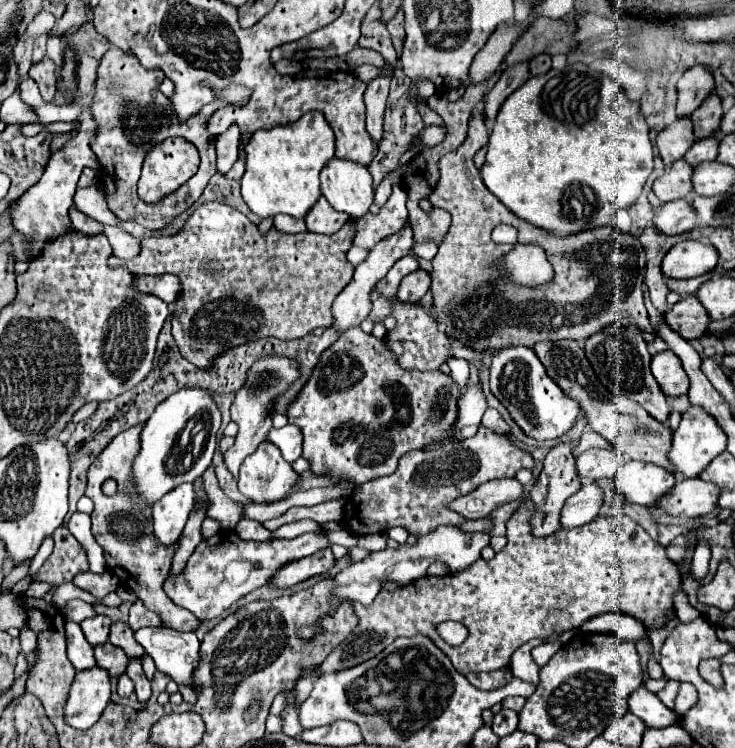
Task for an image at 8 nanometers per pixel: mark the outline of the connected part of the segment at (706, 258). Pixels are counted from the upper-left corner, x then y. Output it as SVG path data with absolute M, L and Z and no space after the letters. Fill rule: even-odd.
M688 239L674 245L666 253L662 261L662 271L672 279L690 279L710 273L716 265L718 265L718 251L714 245Z

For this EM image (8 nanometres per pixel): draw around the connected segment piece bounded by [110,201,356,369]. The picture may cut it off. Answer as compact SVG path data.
M204 203L188 219L186 227L176 235L156 235L142 241L142 253L132 261L110 257L112 267L126 267L140 275L176 275L180 279L180 295L172 311L172 337L182 357L198 369L210 369L214 359L244 343L252 343L264 337L276 337L280 341L300 339L312 333L316 327L332 327L332 301L352 279L352 265L346 259L356 235L356 219L334 235L296 233L282 235L272 229L266 237L258 233L240 211L224 203Z

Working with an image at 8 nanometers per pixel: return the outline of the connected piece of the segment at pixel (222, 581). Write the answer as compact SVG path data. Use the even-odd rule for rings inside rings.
M226 529L226 531L216 533L208 541L202 541L196 547L186 569L180 575L168 577L164 581L164 593L178 607L184 607L190 613L194 613L200 621L214 619L222 611L226 611L232 603L242 599L246 593L266 585L270 581L270 577L278 571L280 565L290 563L294 559L308 557L330 545L332 543L328 541L328 537L322 531L320 533L304 533L290 541L278 539L272 543L268 543L268 541L256 543L256 541L240 541L240 537L234 531Z

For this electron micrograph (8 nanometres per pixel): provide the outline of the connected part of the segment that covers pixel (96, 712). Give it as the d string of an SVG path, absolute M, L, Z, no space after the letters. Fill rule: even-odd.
M80 671L70 687L64 721L74 729L90 729L102 715L110 701L110 677L106 671Z

